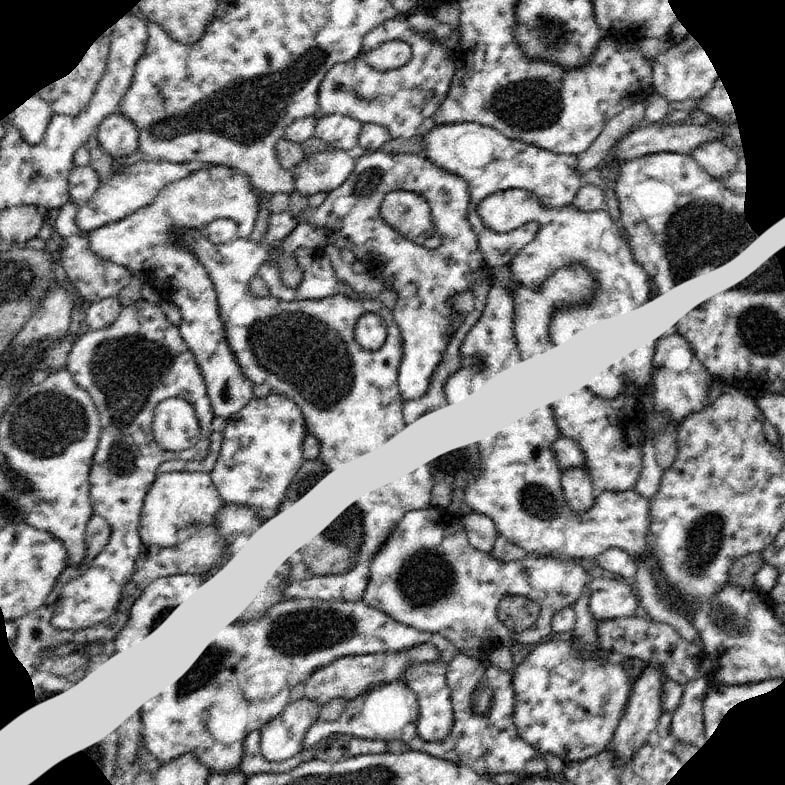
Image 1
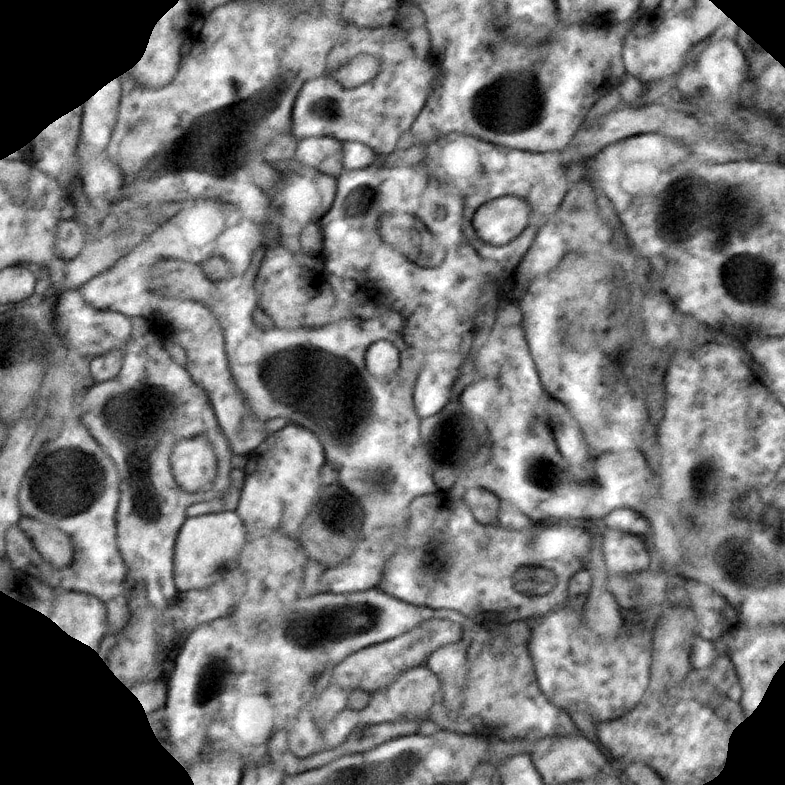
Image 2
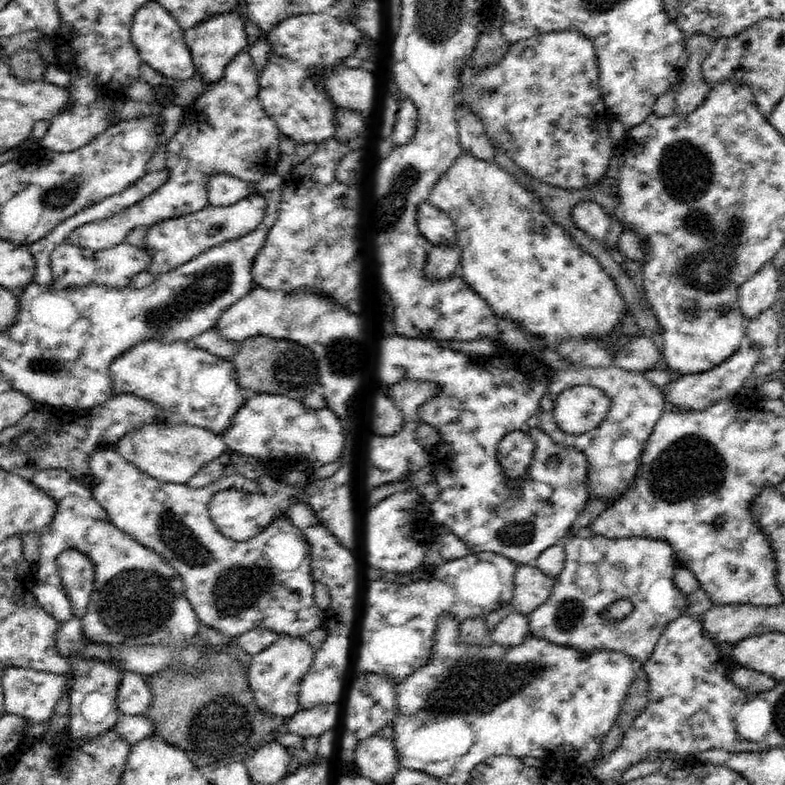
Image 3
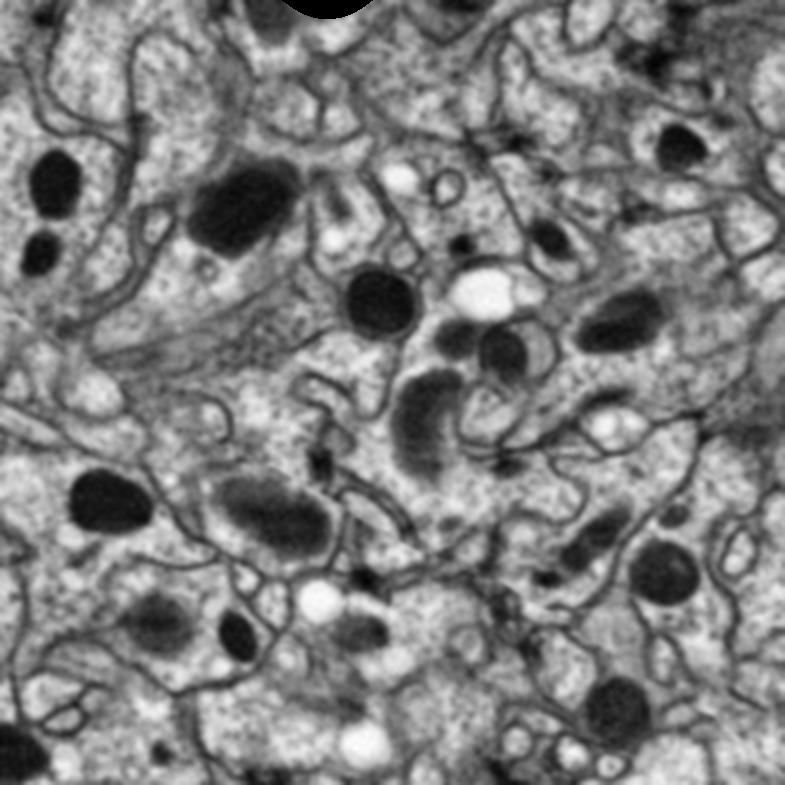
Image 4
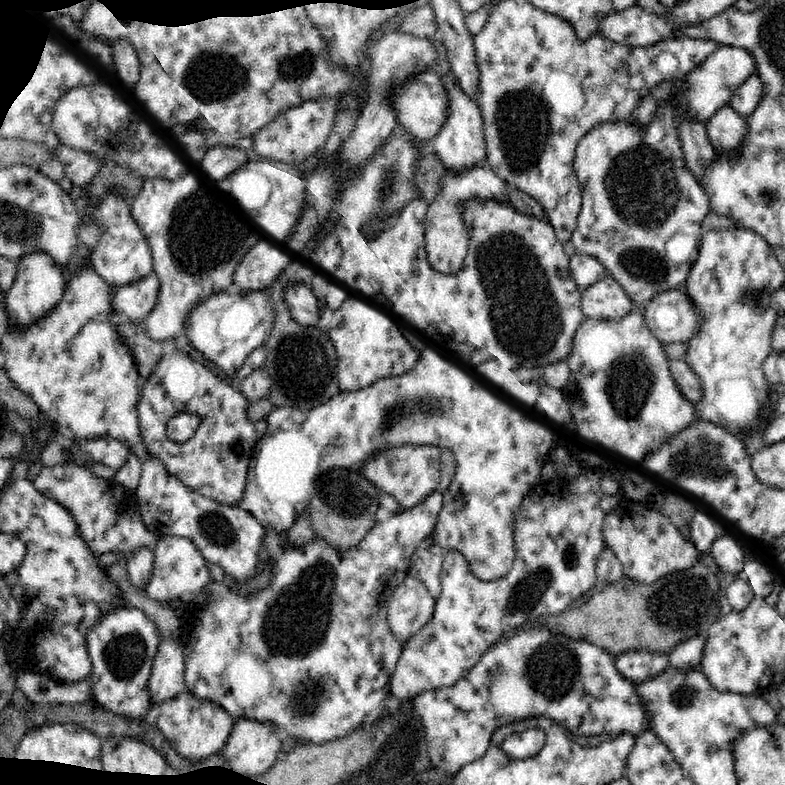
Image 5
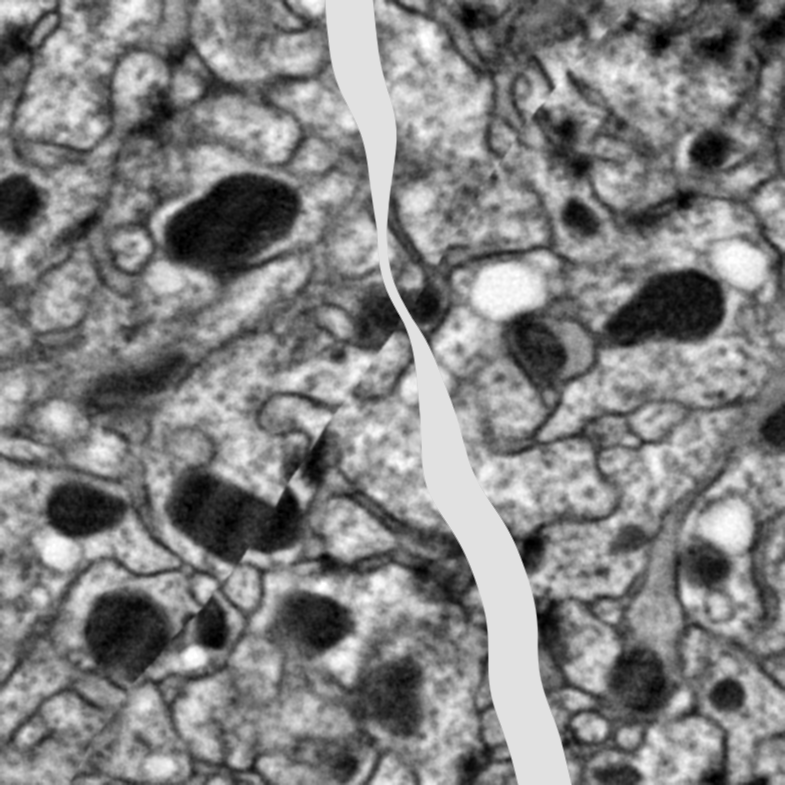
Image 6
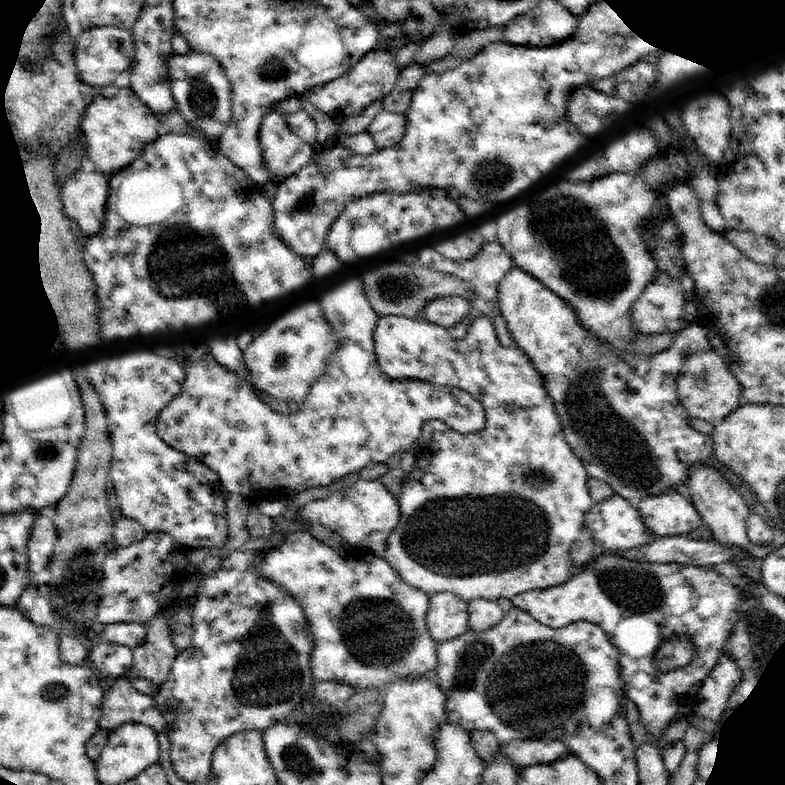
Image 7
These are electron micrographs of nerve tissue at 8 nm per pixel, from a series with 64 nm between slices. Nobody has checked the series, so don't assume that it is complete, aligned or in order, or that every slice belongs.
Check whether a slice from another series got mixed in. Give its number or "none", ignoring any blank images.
none

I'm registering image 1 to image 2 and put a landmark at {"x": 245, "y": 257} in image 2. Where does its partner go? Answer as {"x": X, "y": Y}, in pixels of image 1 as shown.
{"x": 251, "y": 222}

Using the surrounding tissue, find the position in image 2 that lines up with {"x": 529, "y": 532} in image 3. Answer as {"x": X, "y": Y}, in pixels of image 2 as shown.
{"x": 369, "y": 190}

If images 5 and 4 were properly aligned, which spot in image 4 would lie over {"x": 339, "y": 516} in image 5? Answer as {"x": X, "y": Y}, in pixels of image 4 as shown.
{"x": 525, "y": 351}

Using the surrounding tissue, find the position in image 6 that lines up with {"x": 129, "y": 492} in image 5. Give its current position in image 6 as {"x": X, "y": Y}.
{"x": 549, "y": 134}

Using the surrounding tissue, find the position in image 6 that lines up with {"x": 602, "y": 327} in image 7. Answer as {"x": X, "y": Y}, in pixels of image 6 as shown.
{"x": 182, "y": 281}

